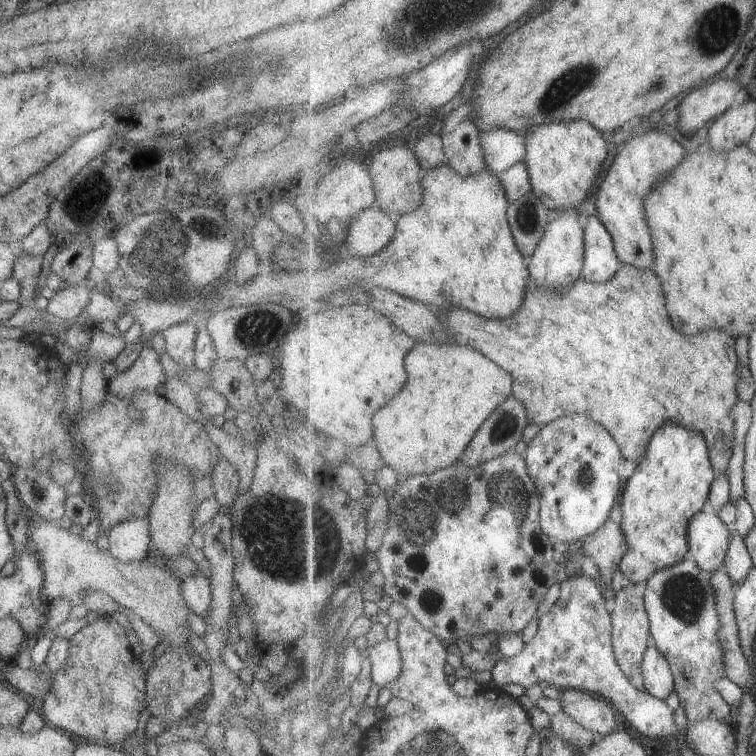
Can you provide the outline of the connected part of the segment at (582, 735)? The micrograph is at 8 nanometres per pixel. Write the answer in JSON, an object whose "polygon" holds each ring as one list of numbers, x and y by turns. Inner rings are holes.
{"polygon":[[564,710,559,711,553,716,550,725,553,731,560,734,560,737,564,741,575,745,579,750,586,751,599,739,595,732,577,722,577,720]]}

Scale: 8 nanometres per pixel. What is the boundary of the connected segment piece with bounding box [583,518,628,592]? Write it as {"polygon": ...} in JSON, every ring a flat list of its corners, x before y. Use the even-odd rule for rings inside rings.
{"polygon":[[609,518,595,533,583,541,583,556,591,557,597,564,602,577,600,589,607,592,613,584,615,572,628,551,628,542,621,521]]}

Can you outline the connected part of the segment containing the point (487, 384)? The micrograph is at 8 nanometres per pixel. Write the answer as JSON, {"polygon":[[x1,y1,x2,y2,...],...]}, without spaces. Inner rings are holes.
{"polygon":[[421,343,405,358,409,382,405,390,377,412,373,419,374,444,383,462,397,472,399,480,411,475,430,475,459,461,481,425,512,395,513,375,481,351,450,344]]}

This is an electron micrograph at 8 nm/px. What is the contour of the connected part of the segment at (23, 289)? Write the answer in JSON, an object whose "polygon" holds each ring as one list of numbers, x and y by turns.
{"polygon":[[18,256,13,263,11,278,19,287,18,308,27,300,35,298,33,292,37,288,37,275,41,266,41,257]]}

